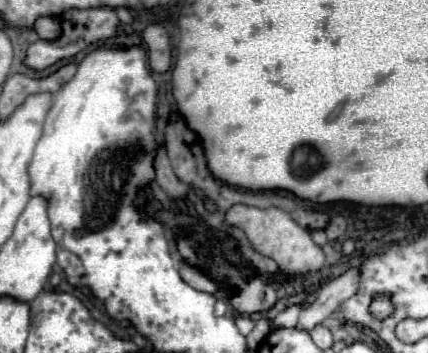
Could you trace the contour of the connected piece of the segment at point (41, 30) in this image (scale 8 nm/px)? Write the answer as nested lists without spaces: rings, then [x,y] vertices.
[[[41,17],[37,19],[37,23],[33,23],[33,29],[35,33],[41,37],[41,39],[57,39],[61,35],[61,25],[55,17]]]

